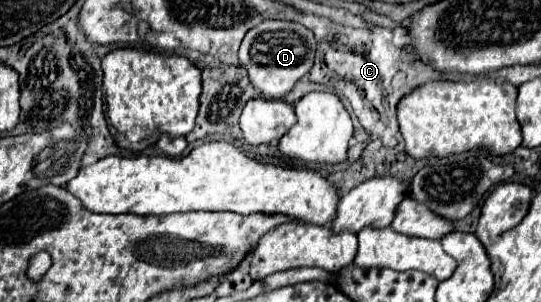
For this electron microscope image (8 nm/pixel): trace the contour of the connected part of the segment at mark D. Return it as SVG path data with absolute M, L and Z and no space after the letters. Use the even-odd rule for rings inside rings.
M266 21L258 27L250 29L240 45L240 65L248 69L250 83L266 97L266 99L282 99L294 83L306 75L314 63L316 55L316 39L310 29L292 21ZM258 51L258 57L252 55Z

